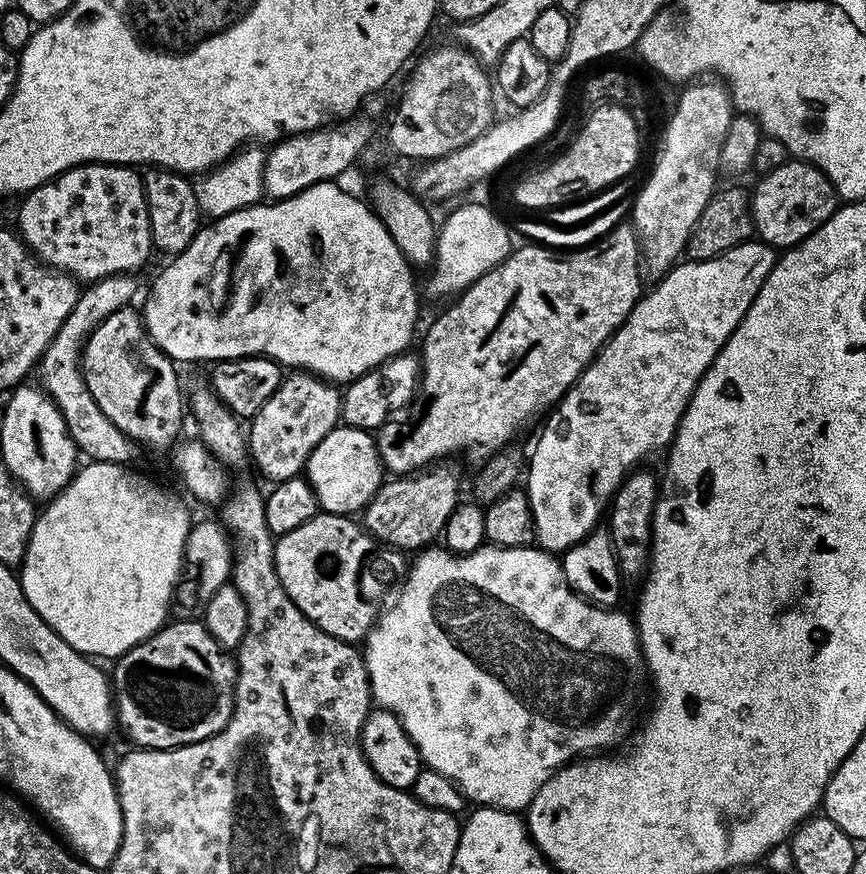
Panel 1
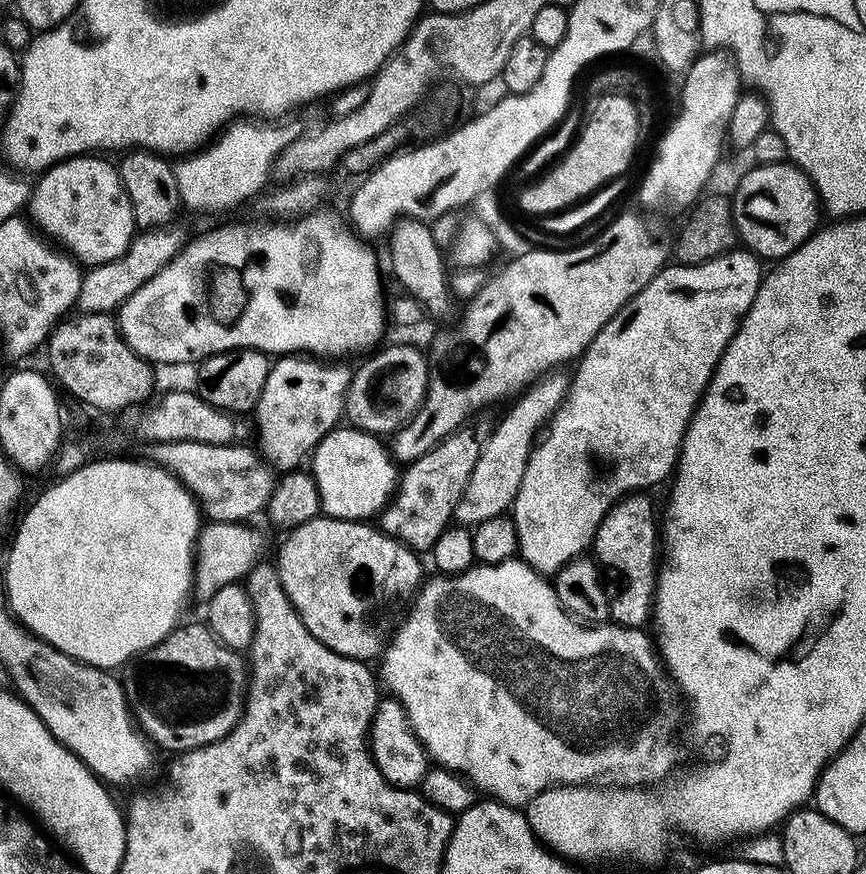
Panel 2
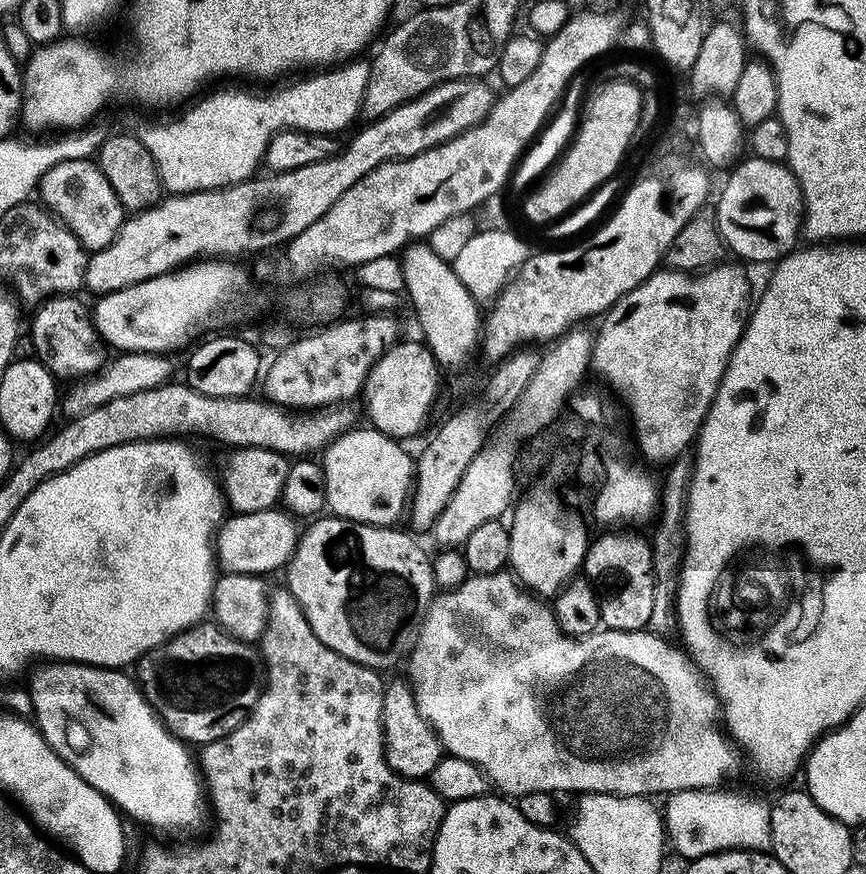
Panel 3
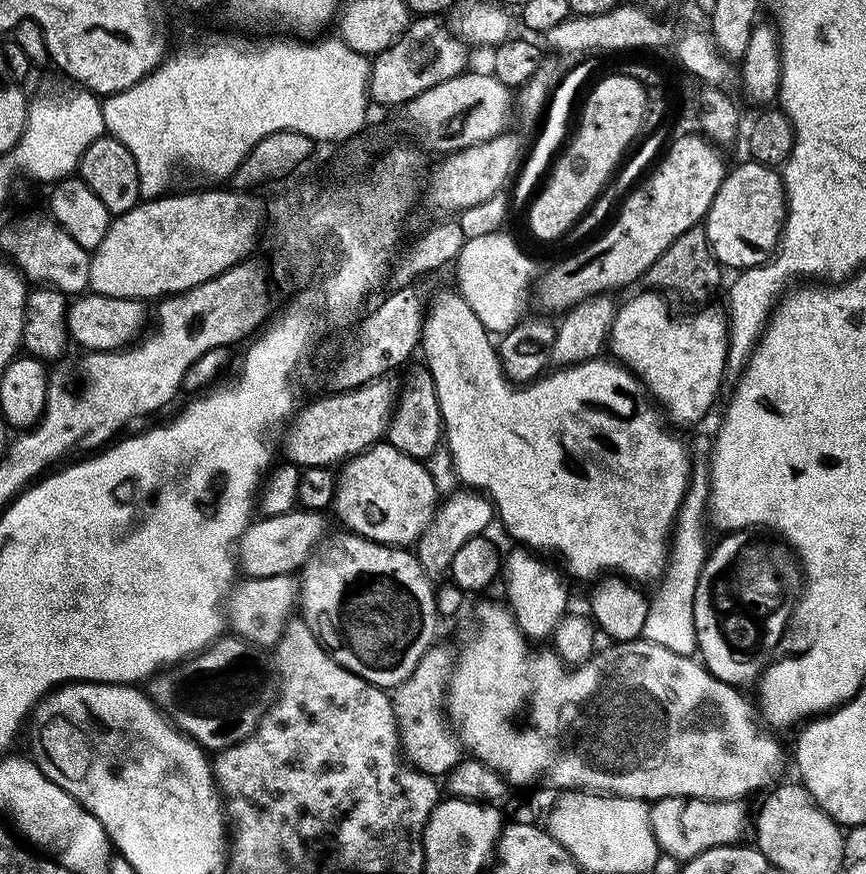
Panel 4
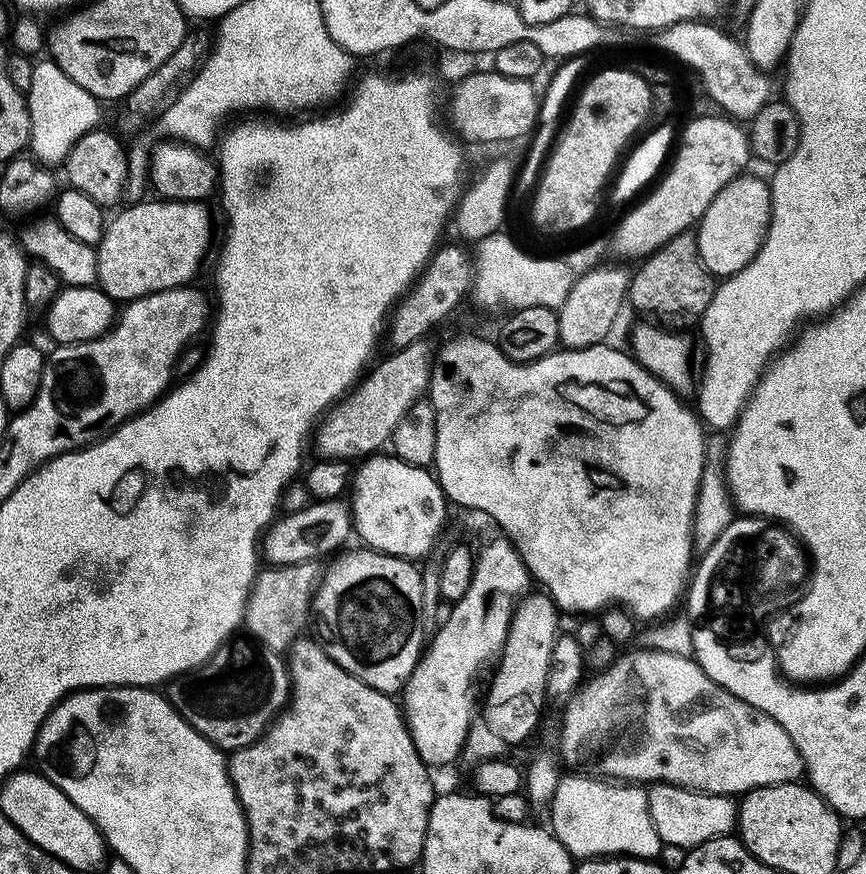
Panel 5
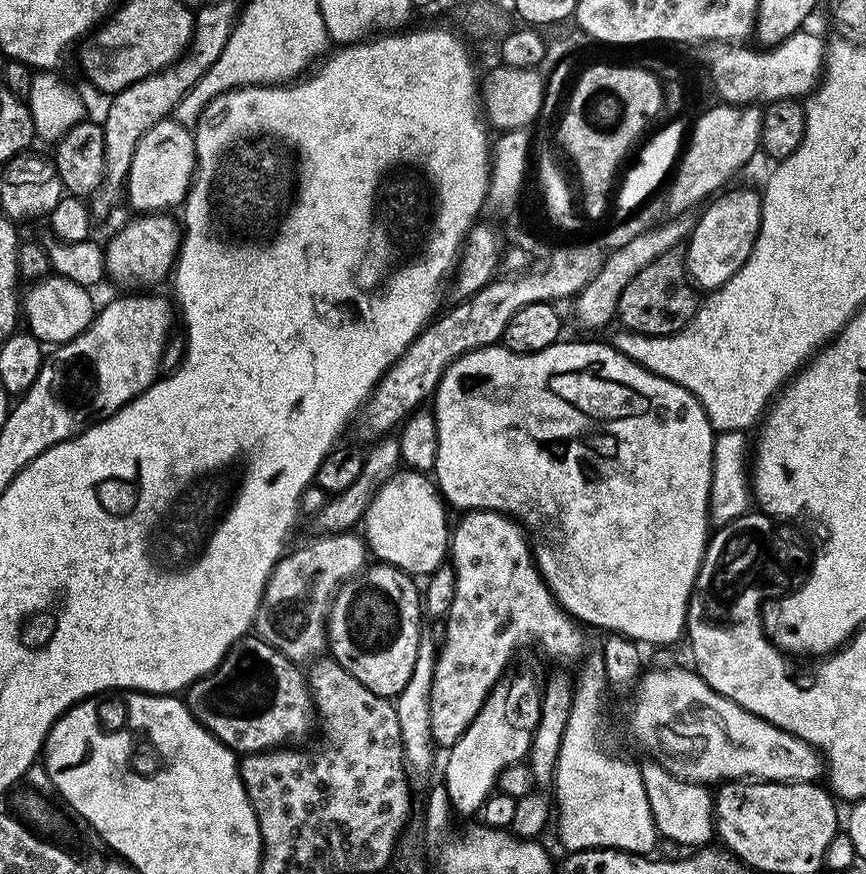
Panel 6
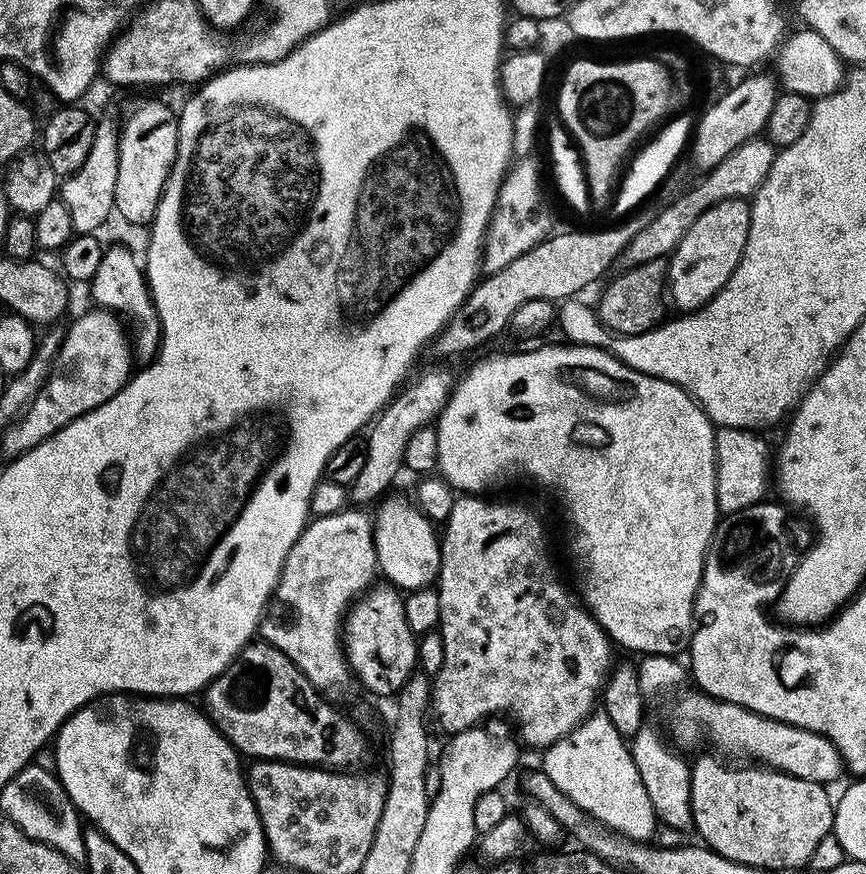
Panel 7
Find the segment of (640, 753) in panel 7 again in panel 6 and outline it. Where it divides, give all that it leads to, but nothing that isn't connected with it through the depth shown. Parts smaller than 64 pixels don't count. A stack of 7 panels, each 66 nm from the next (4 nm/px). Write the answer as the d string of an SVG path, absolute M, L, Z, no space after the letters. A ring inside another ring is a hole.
M649 762L639 765L642 774L642 786L646 786L646 798L650 802L656 831L663 839L682 842L690 850L699 849L709 843L714 836L714 796L705 785L694 784L691 780L680 780L673 772L667 772L661 764Z

